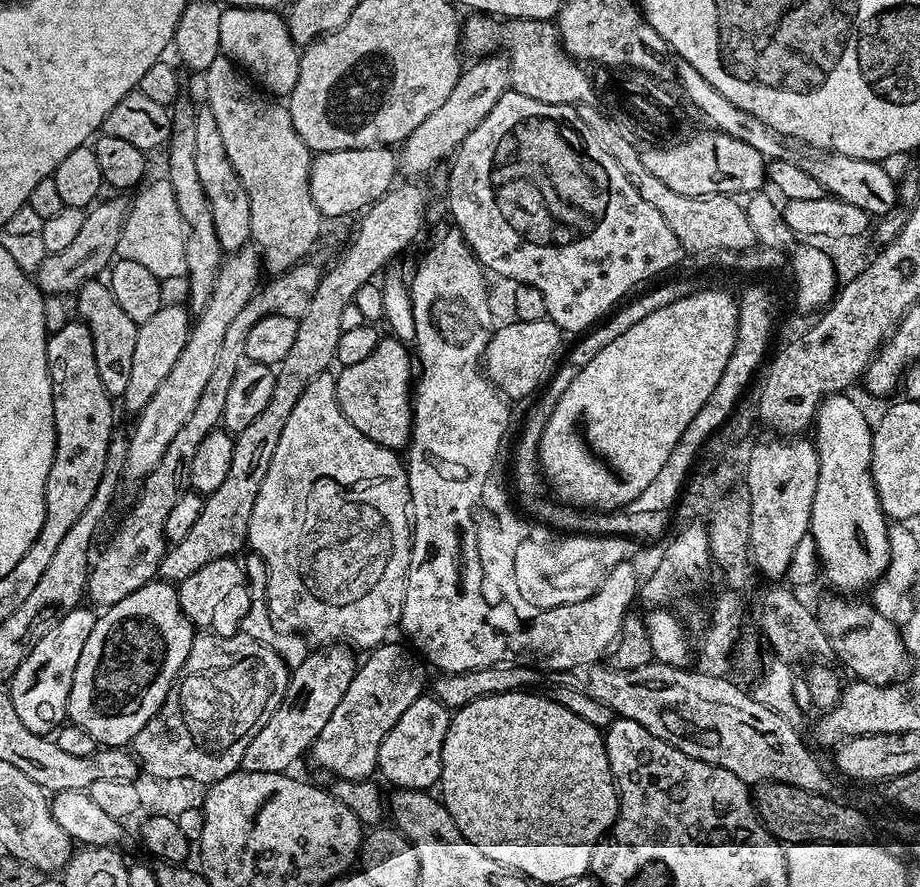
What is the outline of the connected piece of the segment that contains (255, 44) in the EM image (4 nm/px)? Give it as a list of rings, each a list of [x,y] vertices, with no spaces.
[[[225,7],[218,42],[221,53],[247,73],[265,93],[284,98],[294,90],[294,82],[298,82],[300,52],[298,45],[290,38],[287,19],[279,11]]]

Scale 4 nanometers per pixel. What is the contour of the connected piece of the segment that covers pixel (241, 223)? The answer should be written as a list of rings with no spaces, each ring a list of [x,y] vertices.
[[[207,106],[197,111],[194,122],[194,163],[198,169],[198,178],[202,181],[202,190],[206,190],[206,198],[210,202],[210,214],[214,214],[214,230],[218,234],[221,249],[228,254],[234,253],[245,247],[252,235],[250,198],[230,158],[226,156],[226,146],[218,131],[218,122],[214,122],[214,114]]]

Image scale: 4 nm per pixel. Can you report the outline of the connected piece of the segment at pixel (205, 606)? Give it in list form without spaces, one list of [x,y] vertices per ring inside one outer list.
[[[239,559],[206,562],[202,570],[194,570],[190,578],[180,581],[178,591],[182,610],[197,629],[213,636],[235,636],[241,631],[240,624],[247,616],[251,594],[243,563]]]

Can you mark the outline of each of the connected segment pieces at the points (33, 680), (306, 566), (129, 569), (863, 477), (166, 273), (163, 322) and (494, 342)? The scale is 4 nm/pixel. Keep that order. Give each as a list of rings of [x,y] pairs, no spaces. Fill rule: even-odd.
[[[87,607],[70,610],[57,624],[50,626],[11,678],[10,695],[14,710],[18,710],[22,726],[39,736],[48,736],[53,729],[65,723],[68,715],[68,695],[74,682],[74,670],[78,666],[78,658],[82,658],[82,646],[96,625],[97,613]]]
[[[331,371],[315,376],[302,396],[294,405],[282,435],[278,437],[278,447],[274,449],[274,458],[270,458],[270,470],[266,470],[266,478],[262,478],[262,490],[258,490],[258,502],[254,502],[254,514],[248,527],[247,547],[261,556],[268,575],[266,594],[268,595],[269,614],[277,625],[300,633],[312,646],[351,646],[353,649],[371,650],[389,639],[388,631],[399,625],[402,606],[406,598],[406,582],[410,570],[410,554],[412,553],[412,518],[408,498],[408,469],[405,461],[400,460],[395,451],[386,446],[378,446],[338,406],[336,397],[336,378]]]
[[[311,260],[300,261],[294,267],[279,273],[268,281],[251,296],[250,301],[242,306],[241,313],[237,315],[226,330],[225,339],[218,354],[218,363],[214,366],[210,379],[202,396],[198,400],[194,413],[182,424],[182,429],[174,434],[174,439],[163,454],[158,466],[141,481],[143,488],[138,502],[129,510],[128,516],[121,522],[118,530],[107,544],[106,548],[95,557],[88,574],[87,599],[93,605],[101,607],[116,605],[134,590],[140,589],[149,581],[155,579],[160,571],[161,560],[168,549],[165,538],[165,520],[170,510],[180,497],[180,493],[189,487],[190,461],[194,458],[197,446],[202,438],[213,431],[223,419],[226,406],[226,397],[230,392],[230,382],[240,371],[246,354],[247,335],[258,324],[262,317],[278,316],[298,321],[305,314],[318,288],[322,270]]]
[[[848,394],[825,396],[816,412],[814,421],[814,443],[820,459],[818,470],[818,490],[814,490],[812,507],[812,526],[810,533],[816,543],[822,580],[829,584],[829,589],[840,594],[856,594],[871,589],[876,579],[884,572],[890,558],[888,541],[889,519],[885,516],[878,502],[876,487],[872,481],[872,434],[874,428],[864,417],[864,412],[848,397]]]
[[[160,178],[153,184],[147,184],[135,193],[136,201],[131,201],[128,214],[124,218],[124,229],[118,238],[116,256],[121,260],[138,262],[141,266],[146,266],[146,270],[150,270],[150,274],[157,276],[160,281],[178,278],[185,275],[188,270],[184,223],[178,214],[178,202],[174,202],[174,190],[168,179]]]
[[[161,304],[158,314],[139,324],[134,342],[134,359],[130,366],[130,382],[122,397],[126,411],[139,414],[146,402],[154,398],[154,390],[166,382],[166,374],[174,370],[174,362],[178,362],[178,354],[182,354],[182,346],[186,346],[189,327],[190,312],[183,304]]]
[[[547,318],[538,322],[513,319],[511,323],[505,328],[497,327],[493,331],[488,349],[484,352],[482,367],[488,379],[500,389],[501,393],[509,401],[515,402],[523,396],[531,397],[545,383],[546,373],[549,371],[548,363],[552,359],[555,361],[561,355],[562,333],[560,327]]]

